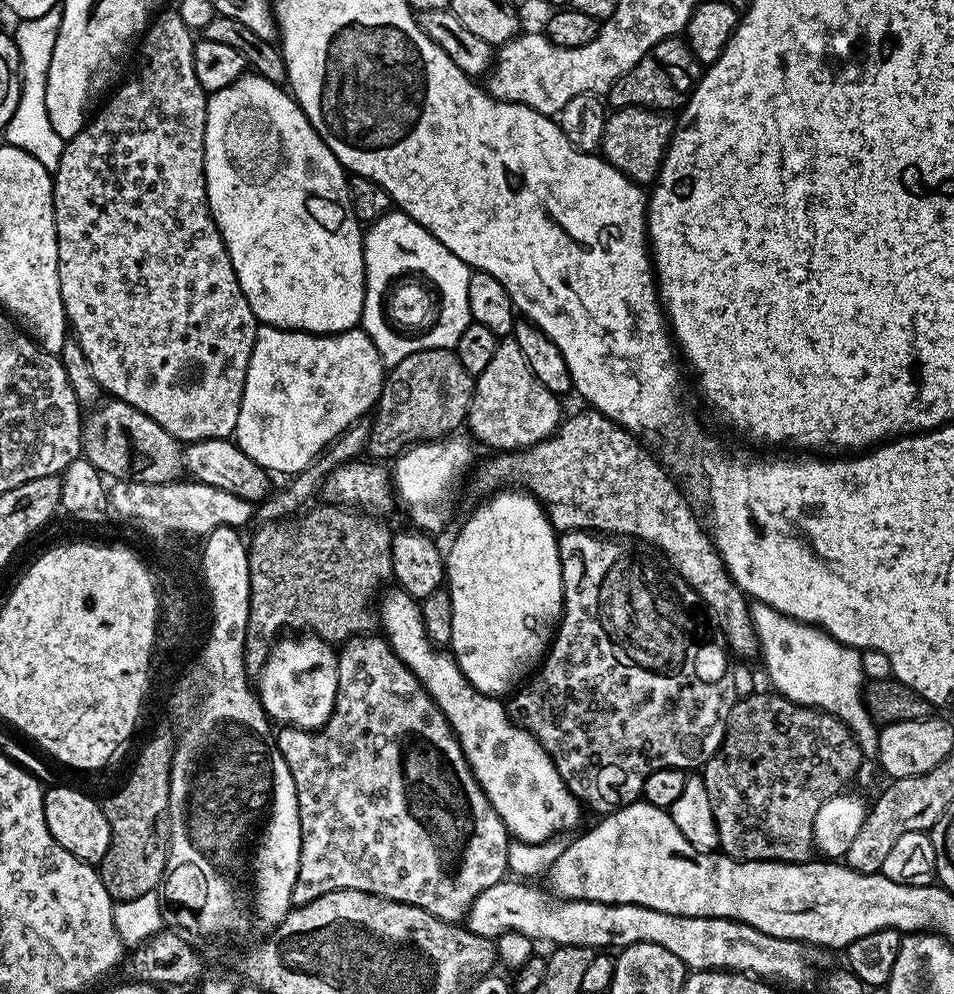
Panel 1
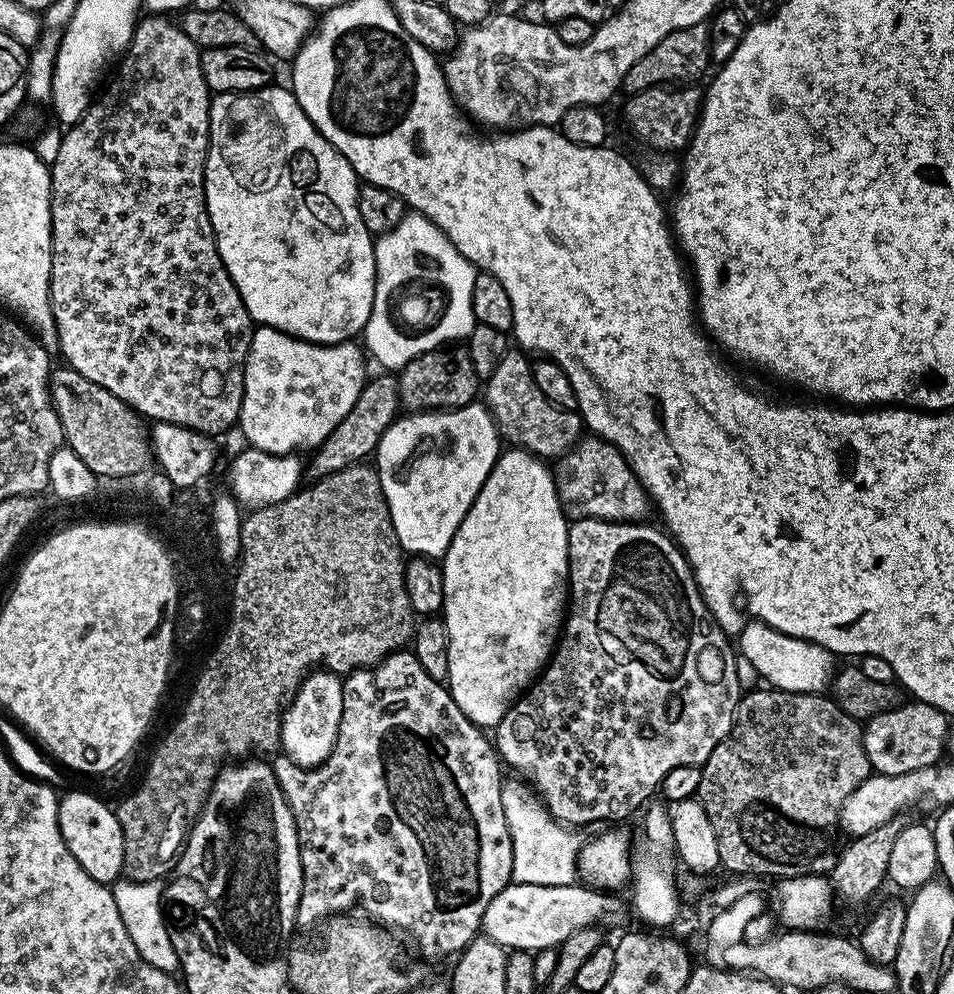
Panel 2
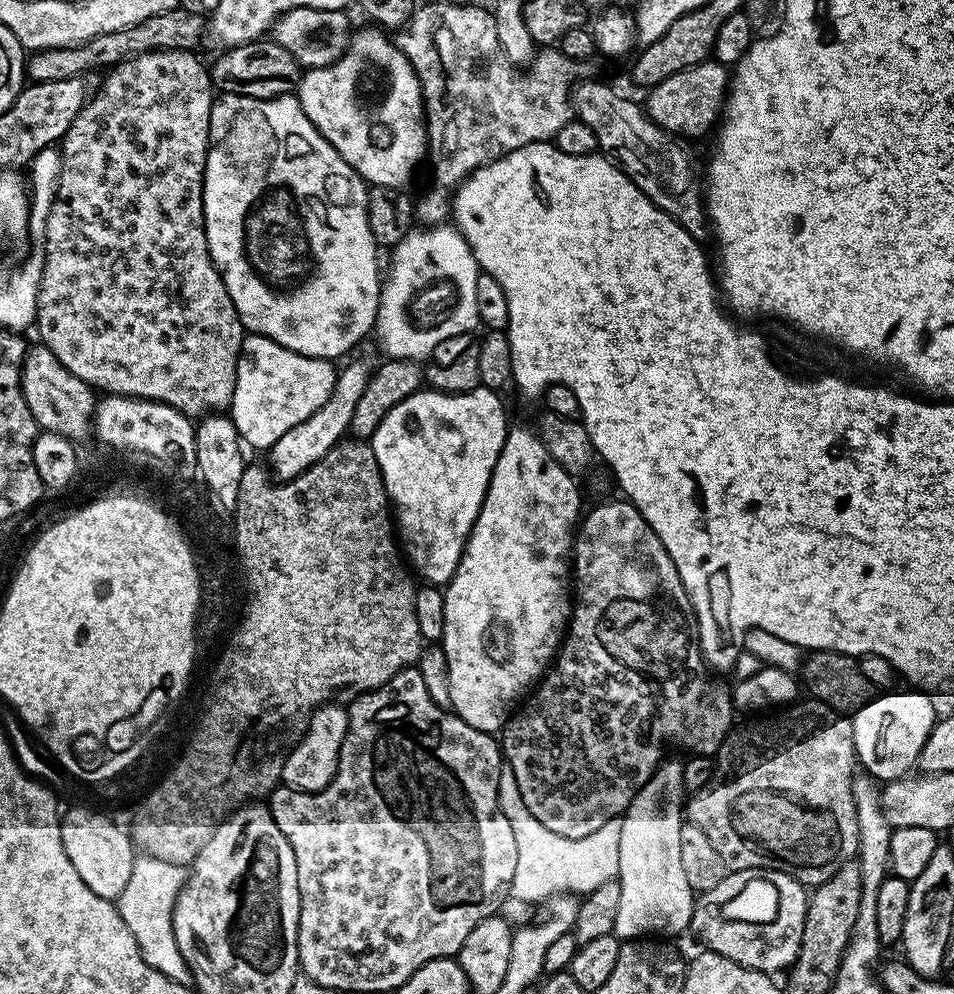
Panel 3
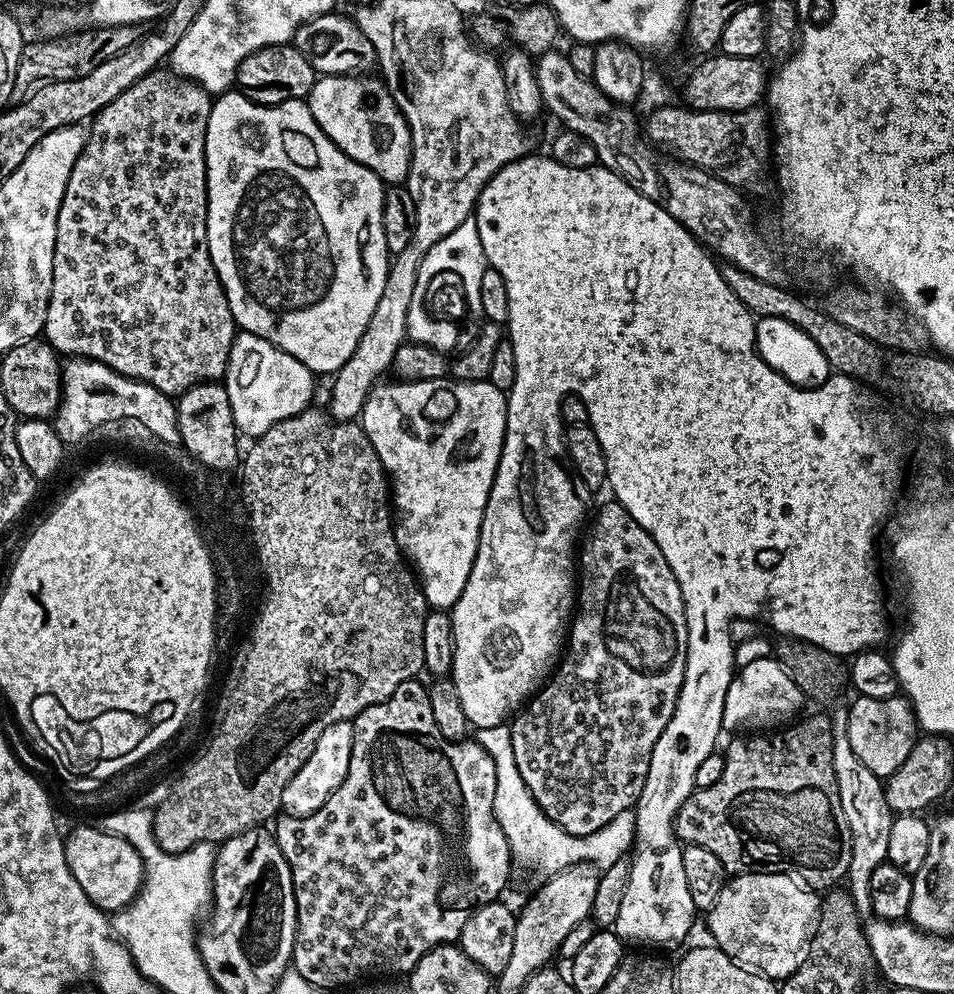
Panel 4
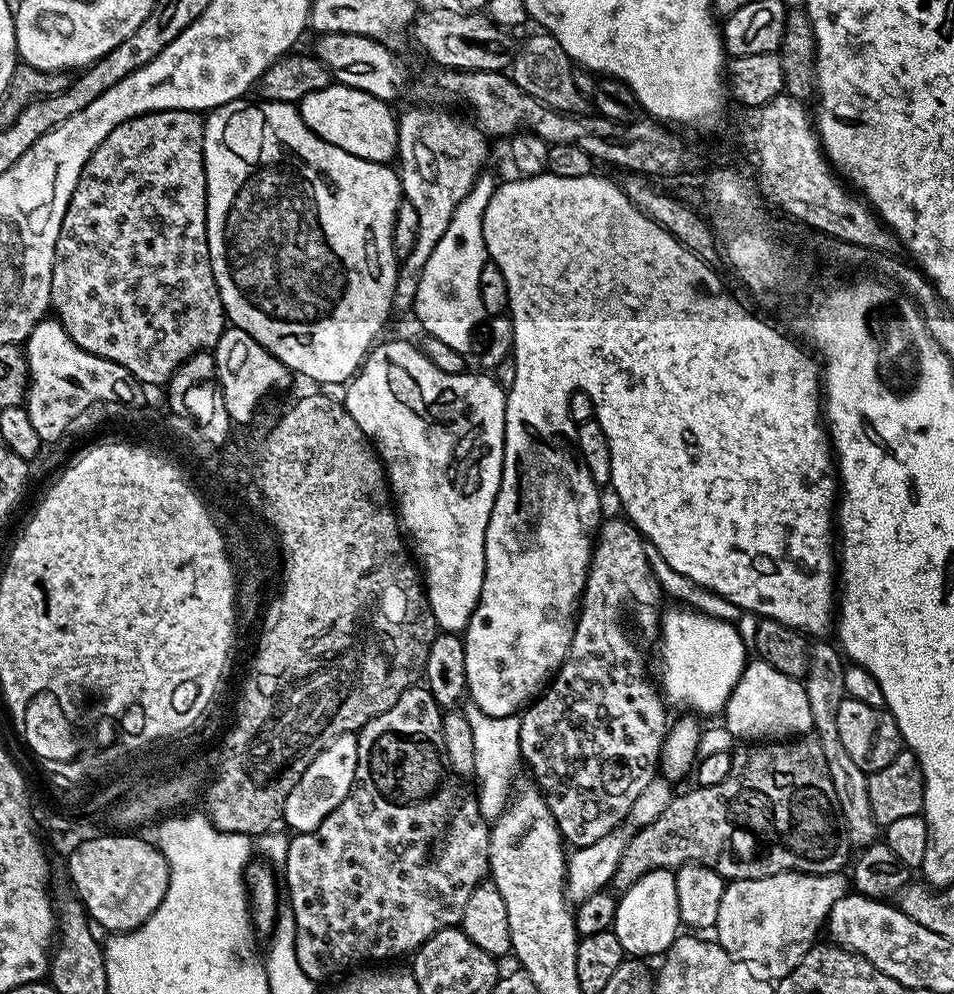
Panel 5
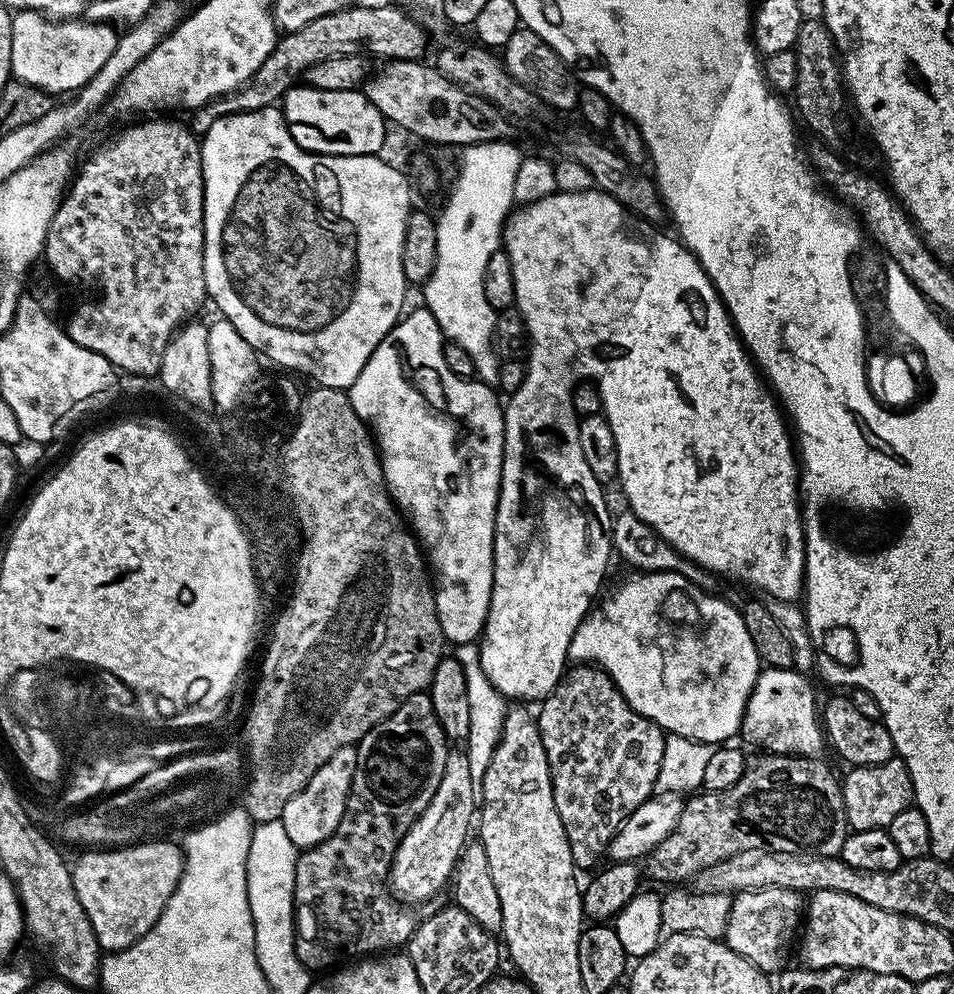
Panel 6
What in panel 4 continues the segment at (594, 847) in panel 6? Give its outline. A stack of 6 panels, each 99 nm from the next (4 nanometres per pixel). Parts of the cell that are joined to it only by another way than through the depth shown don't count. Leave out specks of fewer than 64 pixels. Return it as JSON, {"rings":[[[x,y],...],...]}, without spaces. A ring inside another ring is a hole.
{"rings":[[[609,502],[597,510],[596,521],[593,522],[588,537],[583,537],[582,546],[583,542],[584,549],[581,547],[578,552],[578,603],[570,621],[566,651],[544,687],[515,713],[510,724],[514,742],[514,762],[518,766],[518,774],[522,774],[522,782],[526,782],[526,790],[530,790],[534,802],[538,802],[538,806],[555,824],[575,836],[585,836],[594,834],[594,830],[602,830],[606,822],[610,822],[617,814],[622,814],[622,810],[635,805],[646,782],[646,774],[650,770],[650,754],[654,750],[654,742],[658,742],[662,730],[666,730],[666,722],[670,722],[674,714],[674,706],[682,690],[688,653],[688,627],[682,590],[674,578],[674,570],[670,570],[666,558],[662,558],[662,550],[658,550],[658,542],[654,542],[651,534],[642,530],[642,526],[638,526],[638,522],[630,518],[630,514],[622,505]]]}

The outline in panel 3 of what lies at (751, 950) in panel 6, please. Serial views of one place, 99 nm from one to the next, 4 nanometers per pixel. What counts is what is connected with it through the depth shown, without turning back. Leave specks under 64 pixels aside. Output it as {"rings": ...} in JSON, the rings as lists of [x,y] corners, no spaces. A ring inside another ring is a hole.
{"rings":[[[747,868],[741,872],[728,872],[722,882],[714,890],[710,890],[704,897],[704,904],[709,908],[708,933],[704,940],[707,951],[717,952],[720,956],[725,956],[741,964],[743,968],[752,968],[756,972],[765,974],[783,973],[795,961],[797,954],[800,953],[800,937],[798,933],[804,929],[804,919],[808,909],[809,893],[805,885],[785,872],[770,872],[767,868]],[[754,880],[770,888],[772,894],[772,905],[768,912],[752,914],[748,920],[727,920],[720,916],[719,908],[723,904],[732,904],[743,893],[748,893],[754,886]],[[748,931],[756,932],[756,937],[752,940],[752,948],[756,952],[740,952],[744,948],[744,943],[748,940]],[[776,948],[780,949],[772,952]],[[768,951],[768,952],[764,952]],[[785,967],[785,968],[784,968]],[[784,968],[784,969],[783,969]]]}

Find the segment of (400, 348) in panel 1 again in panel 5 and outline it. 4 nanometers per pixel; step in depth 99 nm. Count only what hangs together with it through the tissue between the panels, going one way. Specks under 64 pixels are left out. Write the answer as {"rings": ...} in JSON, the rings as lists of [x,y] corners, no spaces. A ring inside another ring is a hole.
{"rings":[[[481,174],[471,194],[456,208],[446,234],[442,234],[438,246],[434,246],[434,254],[430,254],[426,266],[420,271],[414,313],[425,328],[423,331],[463,354],[470,353],[472,331],[486,316],[478,294],[478,274],[482,274],[482,266],[486,263],[483,222],[493,191],[491,178]]]}

